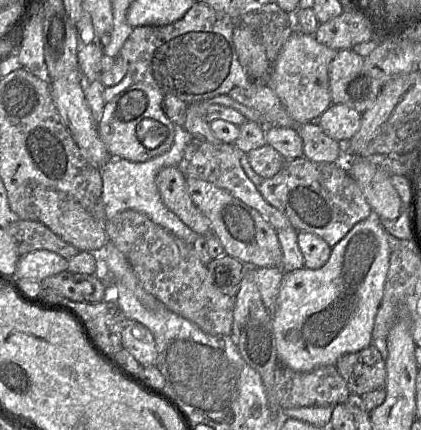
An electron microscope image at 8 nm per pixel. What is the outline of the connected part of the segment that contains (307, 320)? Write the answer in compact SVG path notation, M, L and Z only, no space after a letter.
M367 218L331 248L329 260L320 269L284 273L272 327L278 357L285 366L310 372L320 366L336 365L341 356L372 344L373 324L389 267L388 235L376 220Z

